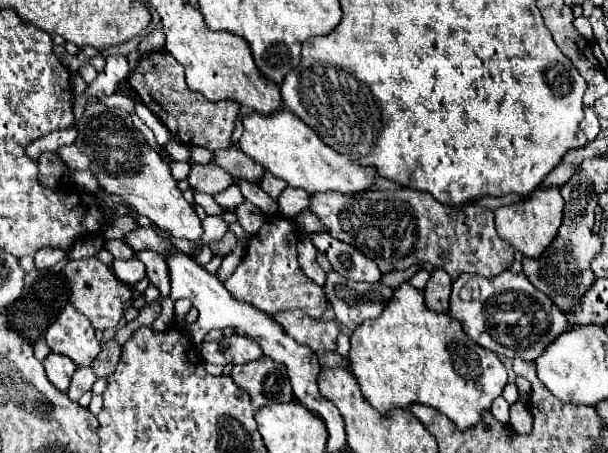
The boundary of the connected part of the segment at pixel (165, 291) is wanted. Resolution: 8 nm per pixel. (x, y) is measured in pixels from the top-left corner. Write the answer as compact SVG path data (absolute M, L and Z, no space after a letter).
M153 249L135 251L135 257L145 263L147 277L159 289L161 297L167 297L169 295L169 283L167 283L167 265L165 265L165 259L157 251L153 251Z

